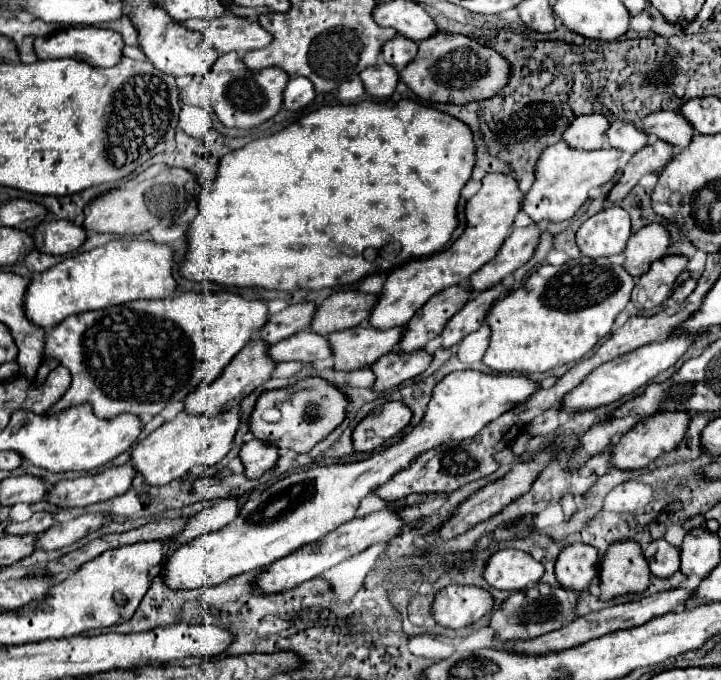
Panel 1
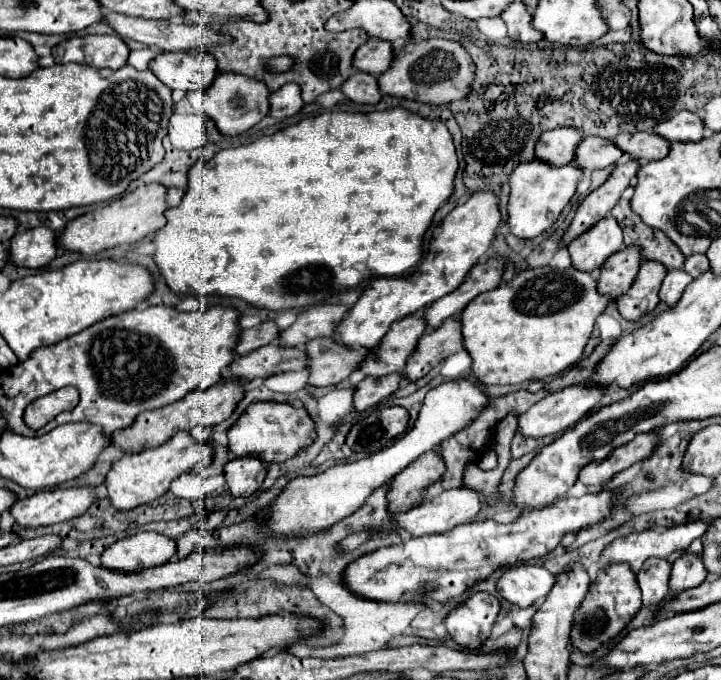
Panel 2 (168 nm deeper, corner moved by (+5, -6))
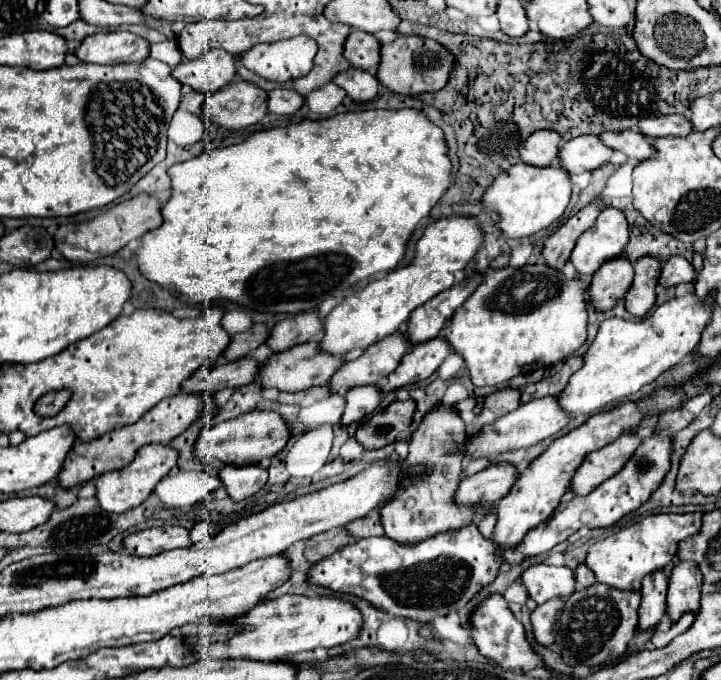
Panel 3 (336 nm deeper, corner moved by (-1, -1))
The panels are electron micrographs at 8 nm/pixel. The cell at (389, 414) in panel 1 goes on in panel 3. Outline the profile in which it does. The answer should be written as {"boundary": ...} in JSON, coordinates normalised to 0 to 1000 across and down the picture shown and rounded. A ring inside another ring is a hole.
{"boundary":[[[544,590],[533,604],[505,616],[494,631],[494,649],[505,660],[530,660],[552,646],[552,640],[569,628],[574,610],[574,590]]]}

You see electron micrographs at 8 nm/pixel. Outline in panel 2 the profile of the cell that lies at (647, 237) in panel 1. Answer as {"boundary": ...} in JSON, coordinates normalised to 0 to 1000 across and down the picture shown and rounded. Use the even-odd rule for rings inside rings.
{"boundary":[[[871,362],[849,374],[838,385],[838,391],[832,391],[832,406],[829,406],[832,432],[843,432],[849,441],[854,441],[860,432],[868,432],[885,403],[888,385],[890,379],[885,362]]]}

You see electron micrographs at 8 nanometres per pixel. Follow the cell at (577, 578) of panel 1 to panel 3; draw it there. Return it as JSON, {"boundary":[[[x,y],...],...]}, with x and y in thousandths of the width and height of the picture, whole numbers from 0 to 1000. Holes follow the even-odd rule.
{"boundary":[[[768,878],[763,884],[757,884],[755,890],[746,890],[738,899],[738,919],[741,919],[741,940],[746,949],[752,951],[766,951],[768,949],[768,916],[777,904],[777,899],[782,896],[782,881],[779,878]]]}

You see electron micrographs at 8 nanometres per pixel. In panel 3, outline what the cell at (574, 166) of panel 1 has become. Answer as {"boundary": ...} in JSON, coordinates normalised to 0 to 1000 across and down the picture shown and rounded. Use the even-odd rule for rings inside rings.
{"boundary":[[[716,240],[702,254],[693,254],[671,287],[671,301],[693,313],[693,340],[702,349],[732,349],[768,328],[788,304],[791,296],[791,254],[777,243],[741,246],[732,240]]]}

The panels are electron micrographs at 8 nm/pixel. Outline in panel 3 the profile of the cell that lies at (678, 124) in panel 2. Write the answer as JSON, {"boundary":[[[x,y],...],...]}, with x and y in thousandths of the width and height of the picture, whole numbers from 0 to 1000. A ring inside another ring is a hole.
{"boundary":[[[921,169],[921,172],[890,175],[888,193],[899,204],[913,204],[913,201],[951,201],[963,190],[957,175],[949,169]]]}

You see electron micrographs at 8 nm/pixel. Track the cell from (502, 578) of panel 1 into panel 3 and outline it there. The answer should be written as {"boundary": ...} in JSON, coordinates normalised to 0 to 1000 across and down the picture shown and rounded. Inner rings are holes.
{"boundary":[[[735,831],[721,846],[724,863],[732,869],[732,878],[746,890],[757,887],[766,878],[788,878],[796,872],[796,840],[788,834],[766,834],[766,831]]]}

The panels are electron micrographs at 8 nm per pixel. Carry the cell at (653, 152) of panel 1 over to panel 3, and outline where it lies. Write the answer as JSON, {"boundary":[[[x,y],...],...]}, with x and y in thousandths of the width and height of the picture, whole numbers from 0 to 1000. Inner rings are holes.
{"boundary":[[[824,293],[821,299],[816,299],[810,307],[804,307],[796,319],[791,319],[768,346],[763,346],[755,357],[755,366],[752,366],[752,375],[757,381],[757,387],[766,393],[766,396],[774,396],[779,399],[782,387],[788,384],[802,349],[818,337],[827,325],[827,319],[832,316],[832,310],[838,307],[838,299],[835,293]]]}

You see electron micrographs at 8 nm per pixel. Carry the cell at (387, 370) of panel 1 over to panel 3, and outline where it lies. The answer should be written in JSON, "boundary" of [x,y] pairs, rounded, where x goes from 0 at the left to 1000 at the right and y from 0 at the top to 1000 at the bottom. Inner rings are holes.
{"boundary":[[[502,566],[502,569],[488,569],[480,578],[480,601],[474,613],[474,625],[483,628],[491,619],[499,619],[502,613],[513,610],[524,596],[527,596],[527,569],[521,566]]]}

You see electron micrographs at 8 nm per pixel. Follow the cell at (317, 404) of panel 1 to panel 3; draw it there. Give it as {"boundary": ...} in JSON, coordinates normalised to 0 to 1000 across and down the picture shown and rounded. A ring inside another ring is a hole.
{"boundary":[[[352,601],[347,607],[327,613],[327,616],[308,619],[302,625],[280,631],[277,646],[272,651],[272,669],[275,669],[275,675],[280,675],[286,681],[291,681],[297,675],[302,675],[313,684],[358,681],[366,672],[386,669],[394,660],[394,654],[399,651],[399,646],[402,646],[402,631],[386,607]]]}

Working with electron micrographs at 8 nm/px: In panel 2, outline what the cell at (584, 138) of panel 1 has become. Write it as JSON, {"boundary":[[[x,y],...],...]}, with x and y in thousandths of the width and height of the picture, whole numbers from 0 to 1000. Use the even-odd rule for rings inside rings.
{"boundary":[[[799,188],[760,191],[749,200],[749,209],[743,209],[741,226],[743,232],[752,232],[752,238],[760,238],[766,244],[782,244],[793,238],[793,229],[804,206],[807,194]]]}

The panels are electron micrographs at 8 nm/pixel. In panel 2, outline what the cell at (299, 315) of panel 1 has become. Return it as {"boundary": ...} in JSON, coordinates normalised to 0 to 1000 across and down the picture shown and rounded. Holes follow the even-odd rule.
{"boundary":[[[377,471],[363,474],[363,476],[358,476],[347,485],[336,485],[330,491],[330,503],[325,509],[325,518],[330,524],[347,521],[347,518],[352,518],[369,506],[380,506],[386,500],[386,494],[388,494],[388,485],[383,482],[383,476]]]}

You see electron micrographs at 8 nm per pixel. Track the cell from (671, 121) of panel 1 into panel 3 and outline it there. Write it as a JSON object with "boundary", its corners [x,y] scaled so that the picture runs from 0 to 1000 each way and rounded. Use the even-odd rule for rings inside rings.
{"boundary":[[[868,190],[868,193],[860,193],[860,196],[835,196],[832,204],[840,213],[846,213],[849,219],[863,222],[865,228],[885,234],[885,237],[893,237],[893,234],[910,228],[910,219],[902,210],[902,204],[893,201],[882,190]]]}

